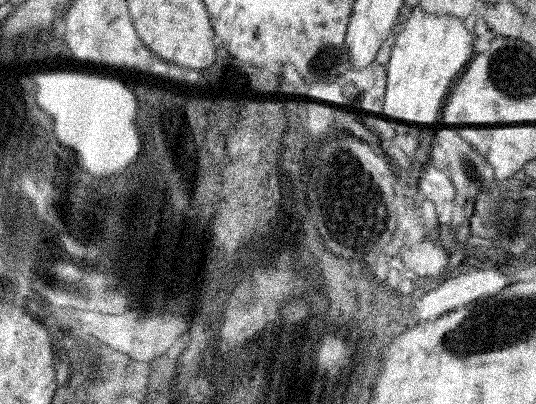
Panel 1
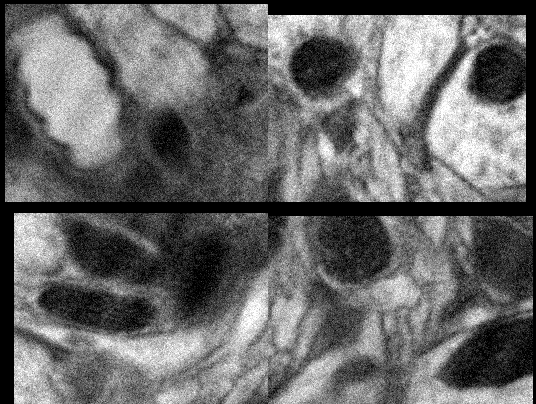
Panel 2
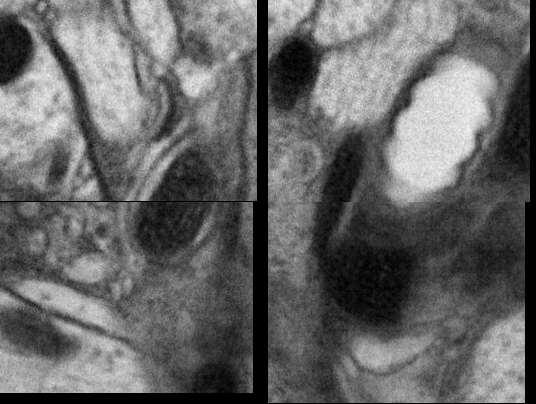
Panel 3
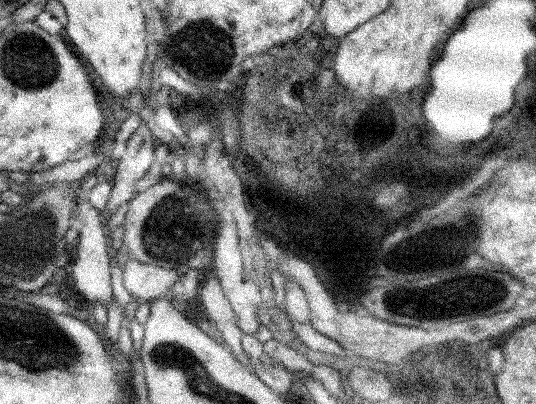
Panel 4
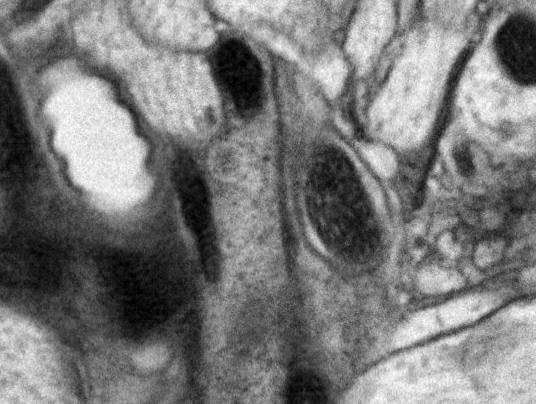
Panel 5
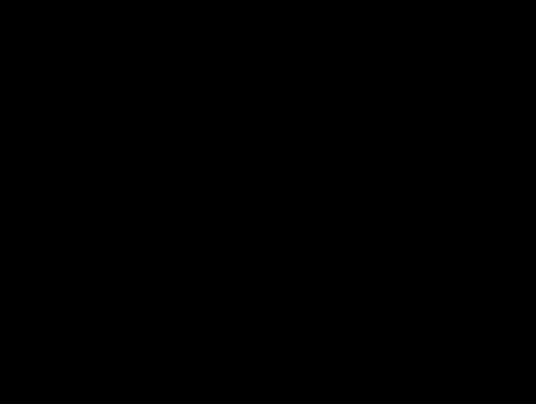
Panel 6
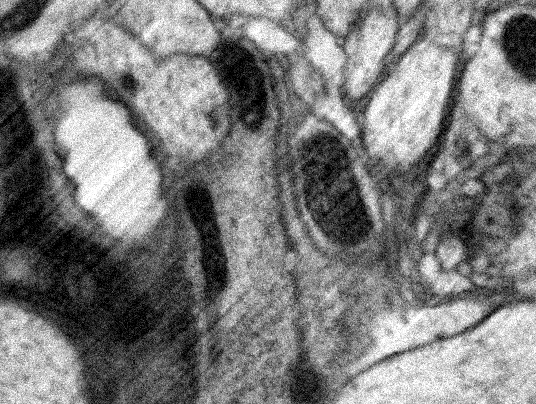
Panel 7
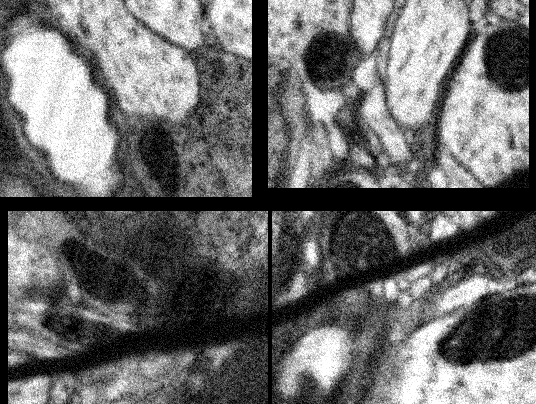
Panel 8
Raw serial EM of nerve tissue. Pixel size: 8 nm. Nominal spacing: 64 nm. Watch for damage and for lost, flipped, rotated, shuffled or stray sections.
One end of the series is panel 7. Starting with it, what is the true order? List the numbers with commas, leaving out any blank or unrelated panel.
7, 5, 3, 1, 8, 2, 4

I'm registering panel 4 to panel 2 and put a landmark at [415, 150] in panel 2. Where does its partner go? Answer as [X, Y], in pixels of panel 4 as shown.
[109, 135]

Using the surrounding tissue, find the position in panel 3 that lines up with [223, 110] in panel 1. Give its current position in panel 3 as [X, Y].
[307, 130]

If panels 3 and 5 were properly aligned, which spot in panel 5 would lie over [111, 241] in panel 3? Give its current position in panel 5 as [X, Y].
[408, 252]

